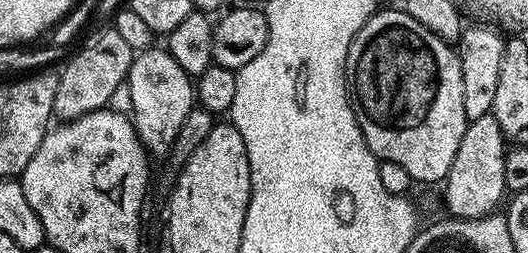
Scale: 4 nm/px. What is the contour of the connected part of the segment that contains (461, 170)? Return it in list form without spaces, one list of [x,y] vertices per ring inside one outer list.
[[[494,112],[468,121],[465,135],[461,135],[461,147],[453,159],[453,167],[445,179],[443,201],[452,217],[489,217],[496,212],[499,200],[505,197],[504,154],[507,143]]]

